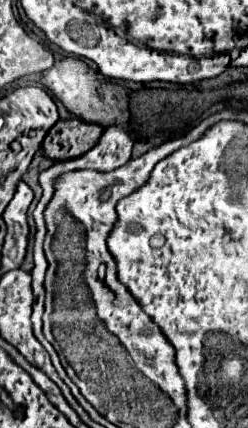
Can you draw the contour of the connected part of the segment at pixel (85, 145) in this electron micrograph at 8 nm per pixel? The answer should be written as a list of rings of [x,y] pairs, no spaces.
[[[59,120],[59,126],[53,126],[43,142],[43,150],[53,160],[67,160],[85,154],[91,150],[103,128],[83,120]]]

